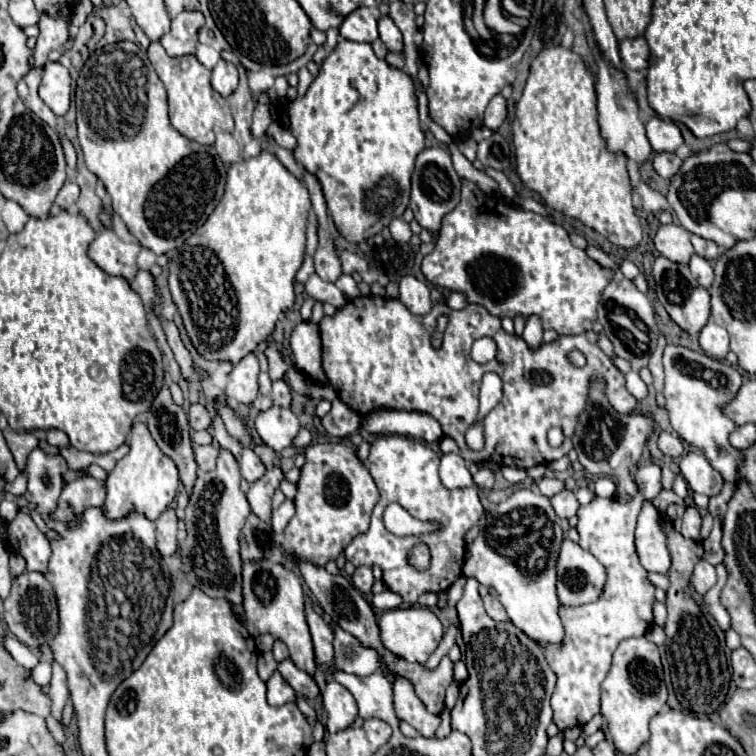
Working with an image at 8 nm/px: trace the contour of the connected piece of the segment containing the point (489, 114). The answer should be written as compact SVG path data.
M497 94L497 96L489 102L489 106L487 106L487 110L485 110L485 120L483 120L483 124L485 124L487 128L491 128L491 130L497 130L497 128L501 126L501 122L505 120L505 116L507 116L505 98L503 98L501 94Z

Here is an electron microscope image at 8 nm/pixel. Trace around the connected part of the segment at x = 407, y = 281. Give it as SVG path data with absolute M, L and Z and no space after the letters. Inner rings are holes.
M403 276L399 282L399 300L417 316L425 316L431 310L429 288L415 276Z

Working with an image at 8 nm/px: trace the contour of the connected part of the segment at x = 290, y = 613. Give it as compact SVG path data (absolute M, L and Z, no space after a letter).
M257 560L253 564L243 564L243 606L245 606L245 618L243 624L249 630L251 636L259 634L273 634L275 638L283 640L289 648L289 658L299 670L305 670L307 674L317 672L315 662L315 650L309 634L309 626L305 622L303 612L305 592L301 578L287 570L281 564L273 564L269 560Z

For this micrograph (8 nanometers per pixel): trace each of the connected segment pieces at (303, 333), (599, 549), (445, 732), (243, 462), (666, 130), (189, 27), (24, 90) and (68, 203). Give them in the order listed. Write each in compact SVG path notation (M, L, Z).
M299 322L291 334L291 350L295 368L309 380L321 384L327 380L321 366L321 338L315 322Z
M657 464L639 466L634 476L638 493L629 502L595 496L587 506L581 506L577 516L579 546L589 550L605 568L607 582L597 602L583 606L559 606L559 616L565 628L561 644L543 644L545 658L557 674L557 688L551 698L553 722L559 730L583 726L599 714L599 686L611 668L611 654L617 644L631 636L645 636L653 624L655 586L649 582L645 568L639 564L635 550L635 524L643 502L651 502L661 492L661 468Z
M445 708L441 713L441 724L436 730L435 737L439 739L443 739L447 737L452 729L451 729L451 711Z
M245 448L245 450L241 452L239 466L241 466L241 476L243 476L249 484L257 482L257 480L265 474L265 466L261 464L261 460L257 460L257 454L255 454L251 448Z
M658 114L647 121L646 136L655 152L675 152L677 146L683 142L681 130L668 118Z
M181 12L171 20L169 34L163 36L163 48L169 56L185 56L195 52L197 30L203 24L203 16L199 12Z
M29 70L29 74L25 78L21 78L21 82L17 84L17 92L23 100L23 104L35 112L41 120L45 120L51 128L57 128L57 116L43 104L43 100L39 98L39 82L41 82L41 70Z
M69 180L69 182L65 182L65 186L59 190L55 204L59 204L63 210L67 210L67 208L71 208L71 206L77 202L77 198L79 198L79 186L77 186L73 180Z

